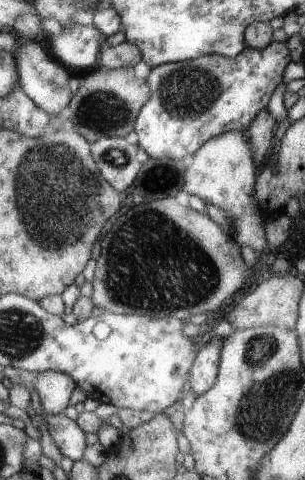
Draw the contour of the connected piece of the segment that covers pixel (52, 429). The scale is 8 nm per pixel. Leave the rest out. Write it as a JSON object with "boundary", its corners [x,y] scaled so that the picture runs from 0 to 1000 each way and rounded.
{"boundary":[[[115,813],[102,817],[105,863],[128,875],[148,877],[161,892],[161,906],[180,921],[180,929],[200,938],[213,954],[239,963],[269,958],[272,944],[285,935],[282,904],[252,888],[246,877],[216,869],[213,863],[141,865],[141,848]]]}

